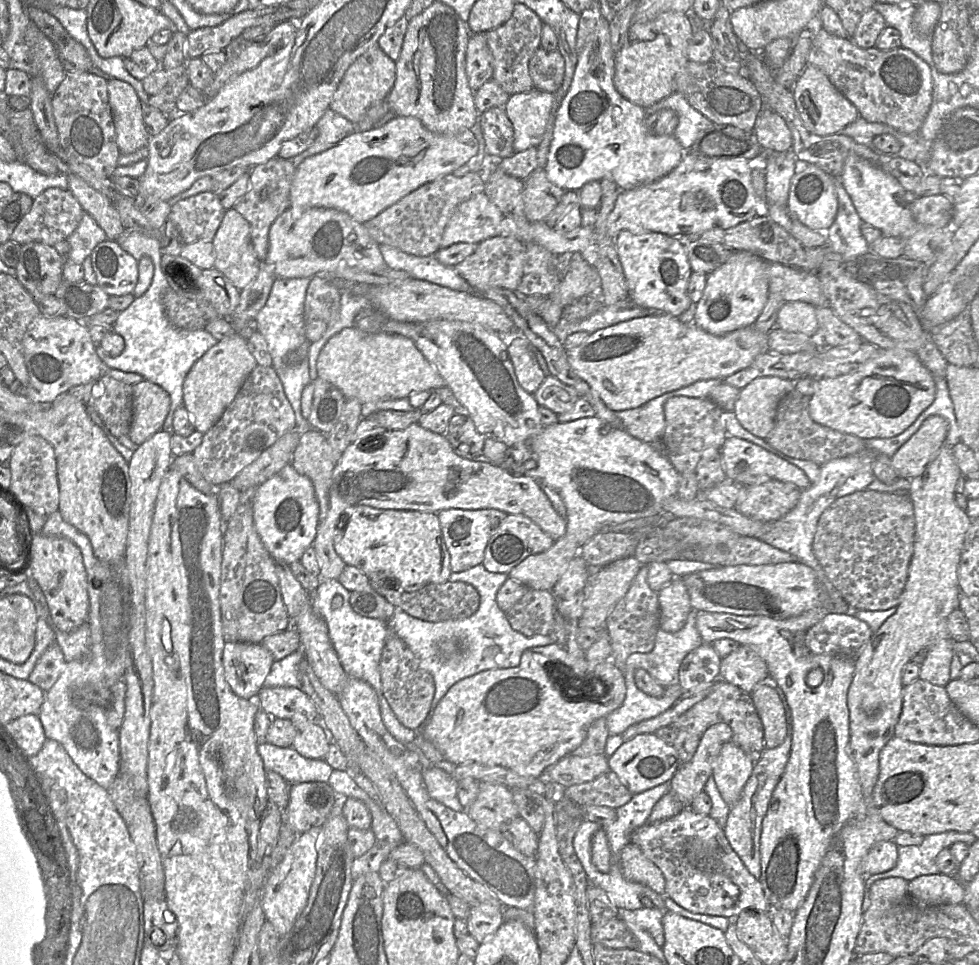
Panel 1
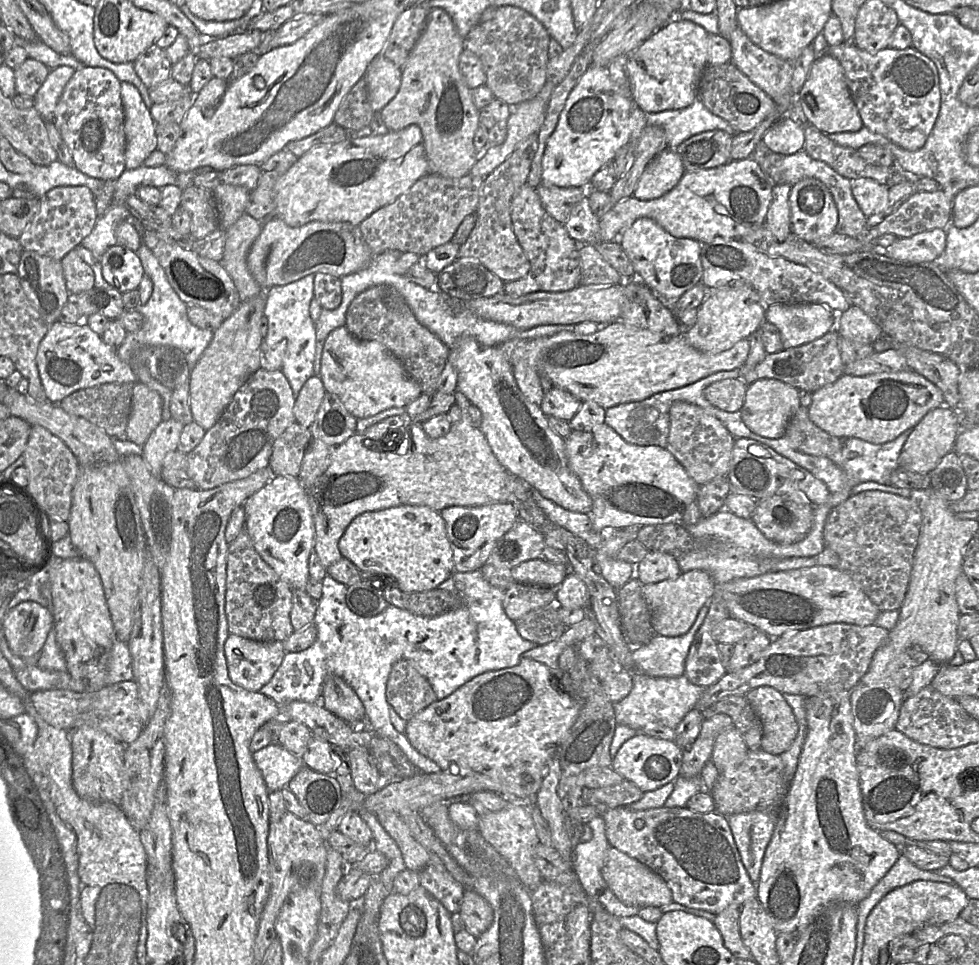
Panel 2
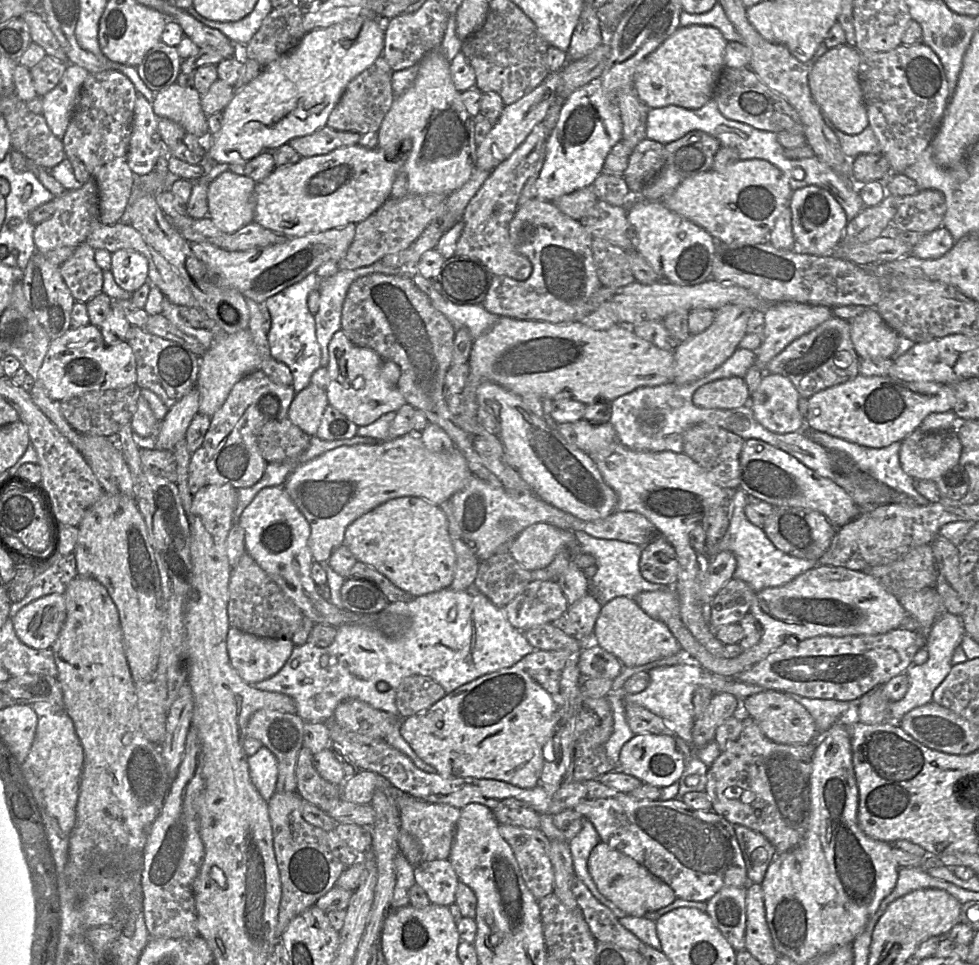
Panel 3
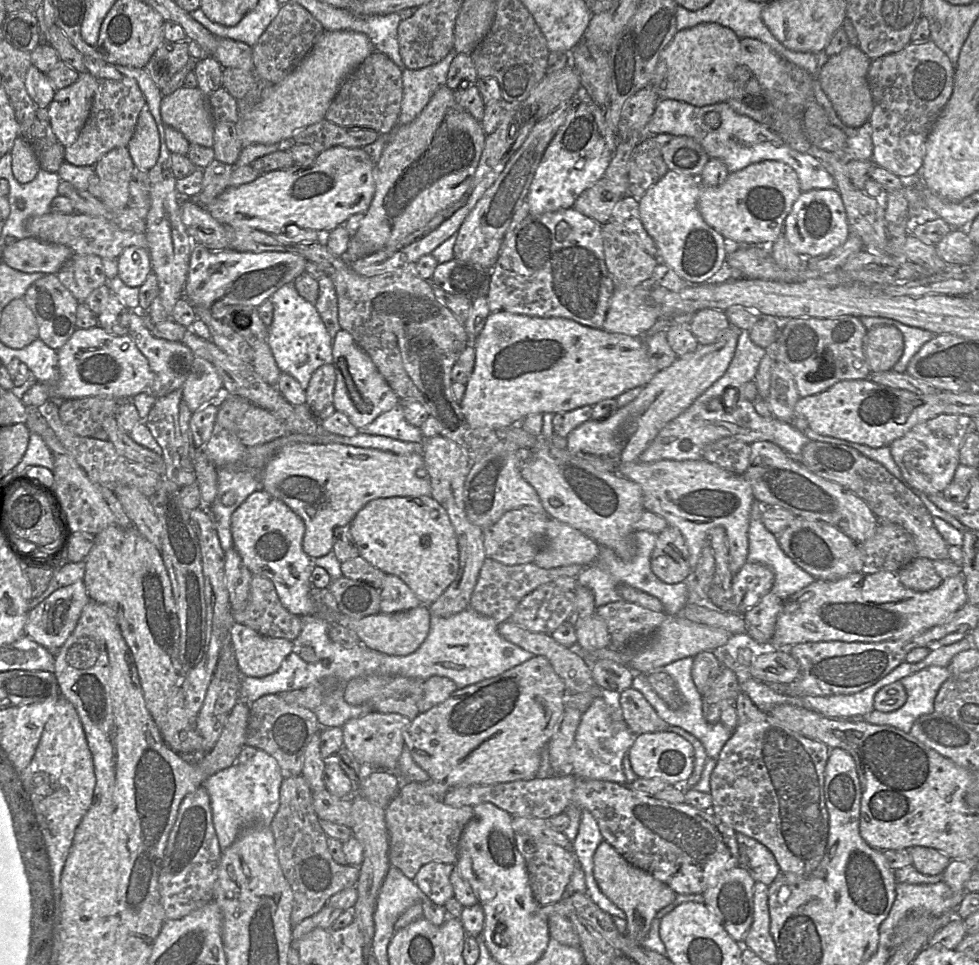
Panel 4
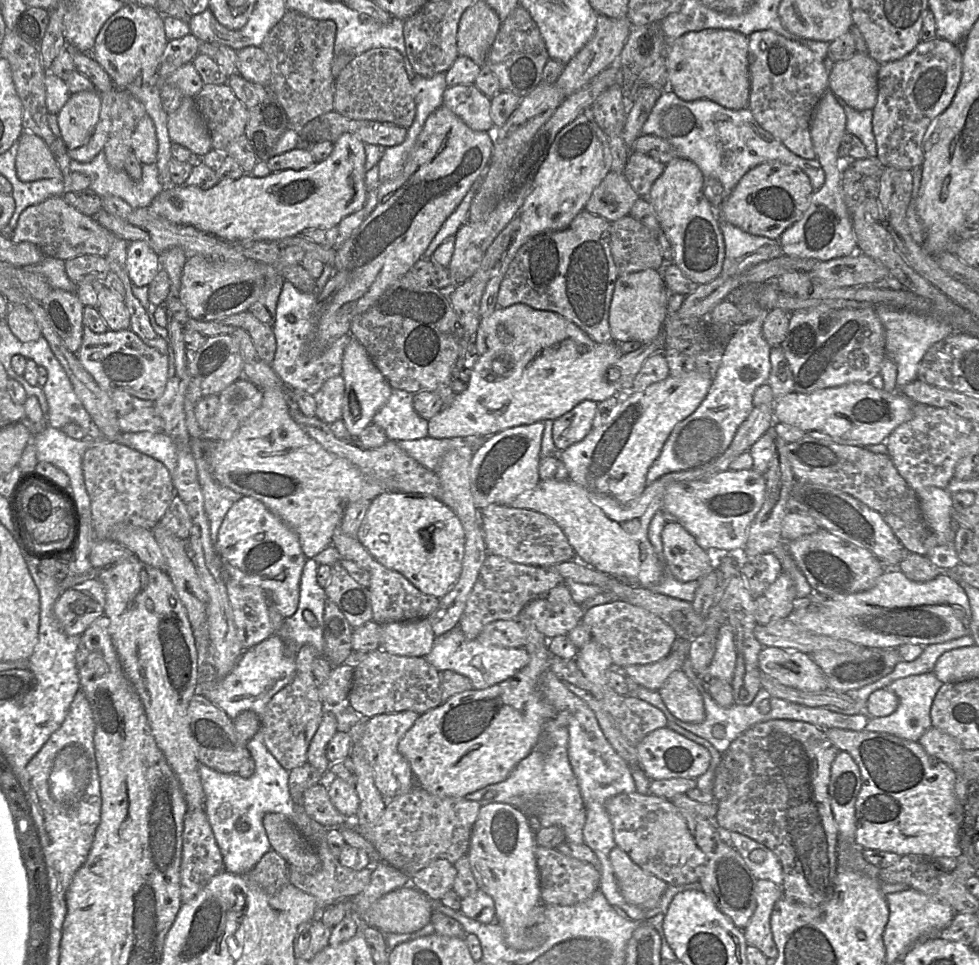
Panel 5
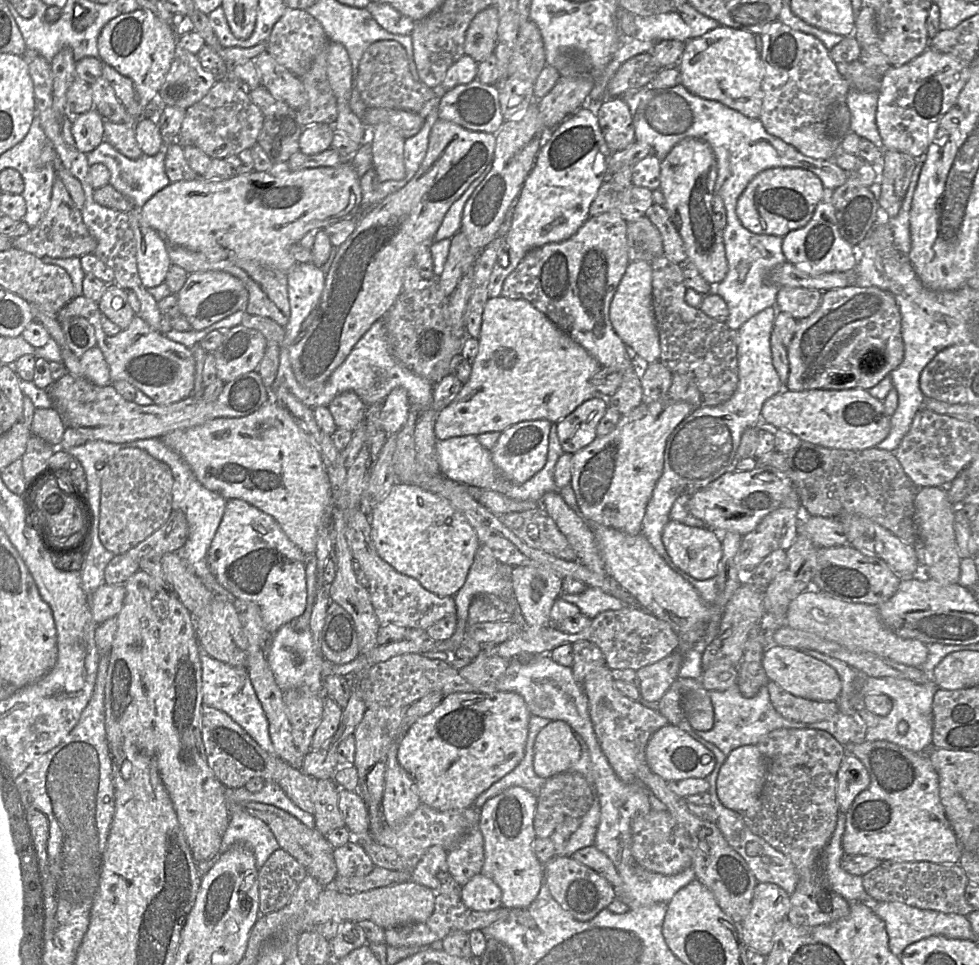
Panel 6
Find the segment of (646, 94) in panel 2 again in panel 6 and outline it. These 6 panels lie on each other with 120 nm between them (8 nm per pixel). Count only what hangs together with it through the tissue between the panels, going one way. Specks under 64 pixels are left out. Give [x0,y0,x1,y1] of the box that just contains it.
[677,26,763,119]

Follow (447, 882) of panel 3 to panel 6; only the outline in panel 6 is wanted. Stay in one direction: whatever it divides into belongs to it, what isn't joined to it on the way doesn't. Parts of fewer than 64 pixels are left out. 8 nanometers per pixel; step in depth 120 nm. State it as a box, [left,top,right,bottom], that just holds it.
[412,846,448,892]

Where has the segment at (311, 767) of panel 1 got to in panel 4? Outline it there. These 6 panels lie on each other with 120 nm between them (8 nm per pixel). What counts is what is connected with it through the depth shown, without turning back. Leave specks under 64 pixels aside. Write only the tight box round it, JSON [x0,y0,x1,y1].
[202,749,283,850]

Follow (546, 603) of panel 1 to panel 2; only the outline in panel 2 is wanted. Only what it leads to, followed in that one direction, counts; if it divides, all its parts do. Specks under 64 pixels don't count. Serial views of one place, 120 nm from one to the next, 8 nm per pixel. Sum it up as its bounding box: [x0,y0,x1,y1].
[514,605,565,645]

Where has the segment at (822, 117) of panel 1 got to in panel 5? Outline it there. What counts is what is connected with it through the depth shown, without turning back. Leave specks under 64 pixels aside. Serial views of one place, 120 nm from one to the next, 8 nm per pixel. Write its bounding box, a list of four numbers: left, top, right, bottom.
[829,52,880,111]

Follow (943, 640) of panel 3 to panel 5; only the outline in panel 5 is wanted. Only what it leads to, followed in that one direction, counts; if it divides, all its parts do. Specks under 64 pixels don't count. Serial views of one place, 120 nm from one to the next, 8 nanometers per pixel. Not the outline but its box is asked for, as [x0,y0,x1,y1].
[865,672,943,741]

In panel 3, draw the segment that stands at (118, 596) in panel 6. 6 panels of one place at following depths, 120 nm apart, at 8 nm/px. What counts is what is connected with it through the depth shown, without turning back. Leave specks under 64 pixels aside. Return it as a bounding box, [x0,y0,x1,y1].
[10,594,65,650]

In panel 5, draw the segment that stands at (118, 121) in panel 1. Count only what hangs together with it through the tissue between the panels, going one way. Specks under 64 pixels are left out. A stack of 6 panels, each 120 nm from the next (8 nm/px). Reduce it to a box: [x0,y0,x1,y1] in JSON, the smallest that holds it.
[131,114,158,164]

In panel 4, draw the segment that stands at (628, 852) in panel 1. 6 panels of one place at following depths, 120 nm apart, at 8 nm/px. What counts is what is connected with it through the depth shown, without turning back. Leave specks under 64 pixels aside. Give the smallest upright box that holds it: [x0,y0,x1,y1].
[593,840,677,943]

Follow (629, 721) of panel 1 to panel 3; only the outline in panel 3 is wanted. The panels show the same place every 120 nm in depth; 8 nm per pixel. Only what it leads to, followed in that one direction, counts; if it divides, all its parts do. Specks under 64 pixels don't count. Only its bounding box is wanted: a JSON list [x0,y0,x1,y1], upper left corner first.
[624,658,761,745]

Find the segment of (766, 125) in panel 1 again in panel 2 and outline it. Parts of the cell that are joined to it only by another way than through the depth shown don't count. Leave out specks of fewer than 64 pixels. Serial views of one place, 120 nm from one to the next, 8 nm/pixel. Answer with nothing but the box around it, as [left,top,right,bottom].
[761,115,805,155]

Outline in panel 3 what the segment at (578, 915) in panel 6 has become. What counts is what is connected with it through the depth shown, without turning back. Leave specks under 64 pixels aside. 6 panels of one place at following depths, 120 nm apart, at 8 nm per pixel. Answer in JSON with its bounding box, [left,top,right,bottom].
[499,824,554,900]

